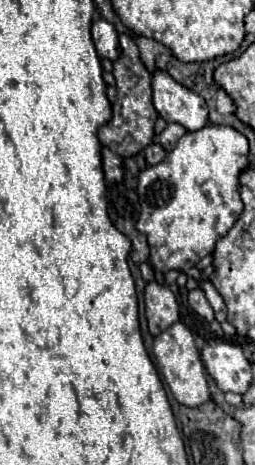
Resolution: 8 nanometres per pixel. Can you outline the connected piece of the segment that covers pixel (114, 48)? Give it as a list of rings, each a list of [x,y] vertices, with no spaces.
[[[105,19],[93,21],[91,37],[93,37],[93,43],[95,43],[95,49],[97,49],[99,57],[105,57],[105,59],[111,59],[111,61],[117,59],[119,41],[117,41],[117,31],[111,23],[107,23]]]

